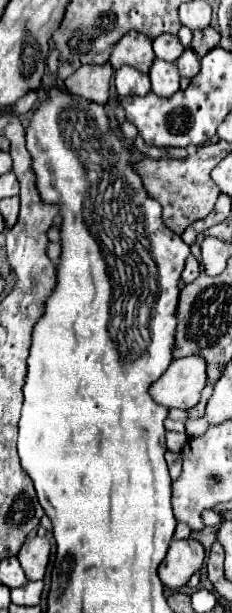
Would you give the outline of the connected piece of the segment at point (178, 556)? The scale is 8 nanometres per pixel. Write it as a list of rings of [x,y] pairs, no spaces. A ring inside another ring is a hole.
[[[171,540],[165,560],[159,566],[159,578],[165,586],[179,590],[187,584],[187,580],[201,568],[205,558],[203,546],[199,540]]]

